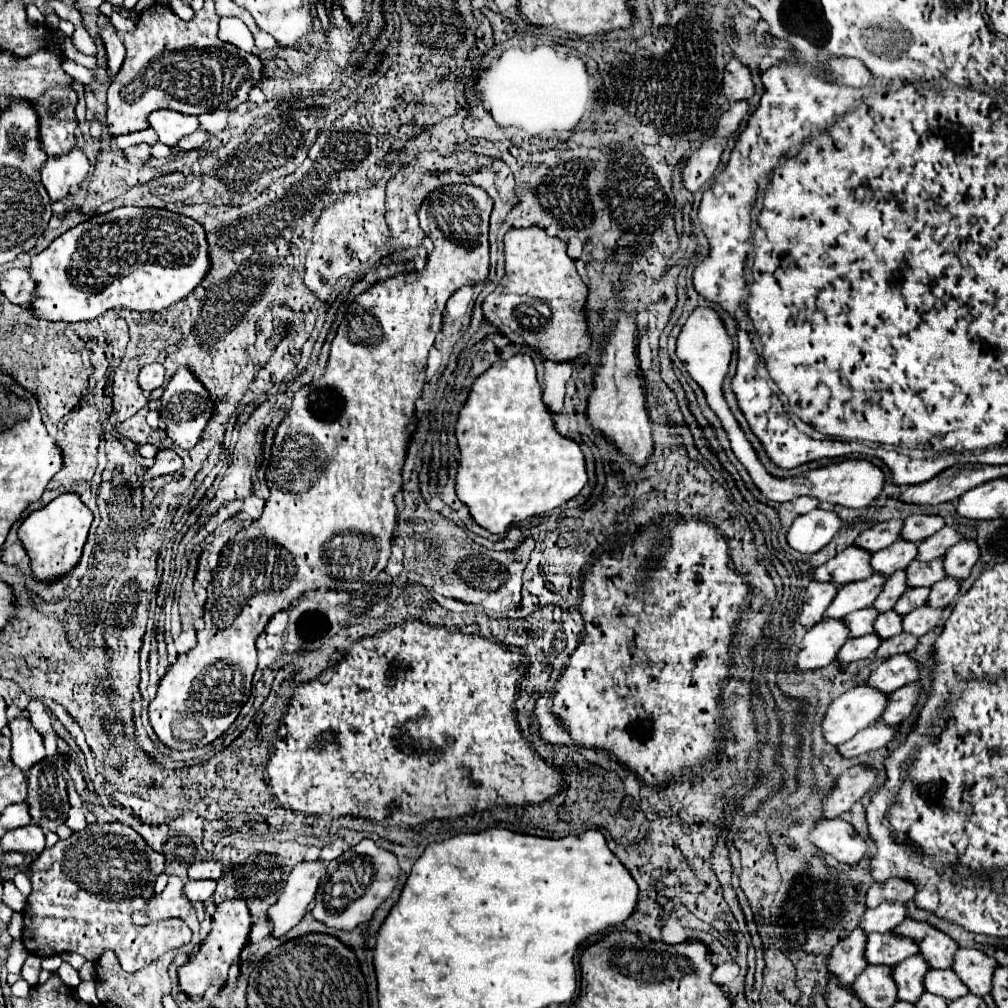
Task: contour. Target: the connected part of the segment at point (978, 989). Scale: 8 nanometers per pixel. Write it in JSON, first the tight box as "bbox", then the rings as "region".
{"bbox":[952,948,998,996],"region":[[[962,948],[958,954],[954,954],[952,970],[958,974],[958,978],[968,986],[968,992],[974,996],[984,996],[992,988],[992,972],[998,964],[994,964],[994,958],[982,954],[976,948]]]}

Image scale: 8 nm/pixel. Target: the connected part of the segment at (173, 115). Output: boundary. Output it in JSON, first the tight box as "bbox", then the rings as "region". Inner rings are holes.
{"bbox":[148,110,200,146],"region":[[[156,110],[154,114],[150,114],[148,122],[158,140],[166,146],[174,146],[182,136],[192,134],[200,128],[196,116],[178,114],[174,110]]]}

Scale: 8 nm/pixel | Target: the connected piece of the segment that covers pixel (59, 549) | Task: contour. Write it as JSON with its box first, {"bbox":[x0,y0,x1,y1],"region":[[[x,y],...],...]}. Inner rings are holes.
{"bbox":[18,494,92,582],"region":[[[62,494],[44,508],[32,512],[18,528],[18,538],[30,558],[32,578],[38,582],[56,582],[76,568],[92,524],[92,512],[80,502],[78,494]]]}

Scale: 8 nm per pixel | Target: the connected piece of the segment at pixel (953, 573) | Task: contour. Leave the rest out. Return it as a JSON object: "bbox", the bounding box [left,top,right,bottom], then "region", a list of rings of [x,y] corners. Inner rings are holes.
{"bbox":[944,540,980,580],"region":[[[960,540],[944,554],[944,574],[954,580],[966,580],[978,556],[980,550],[974,542]]]}

